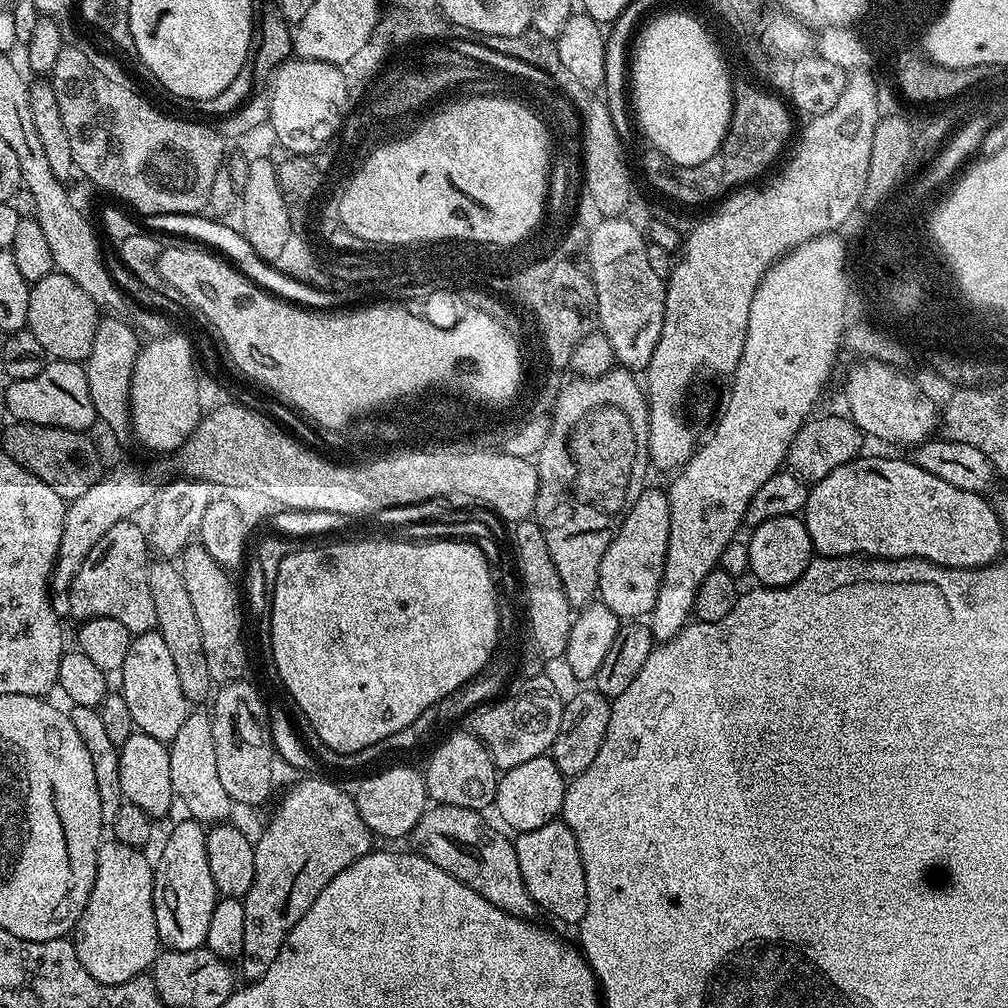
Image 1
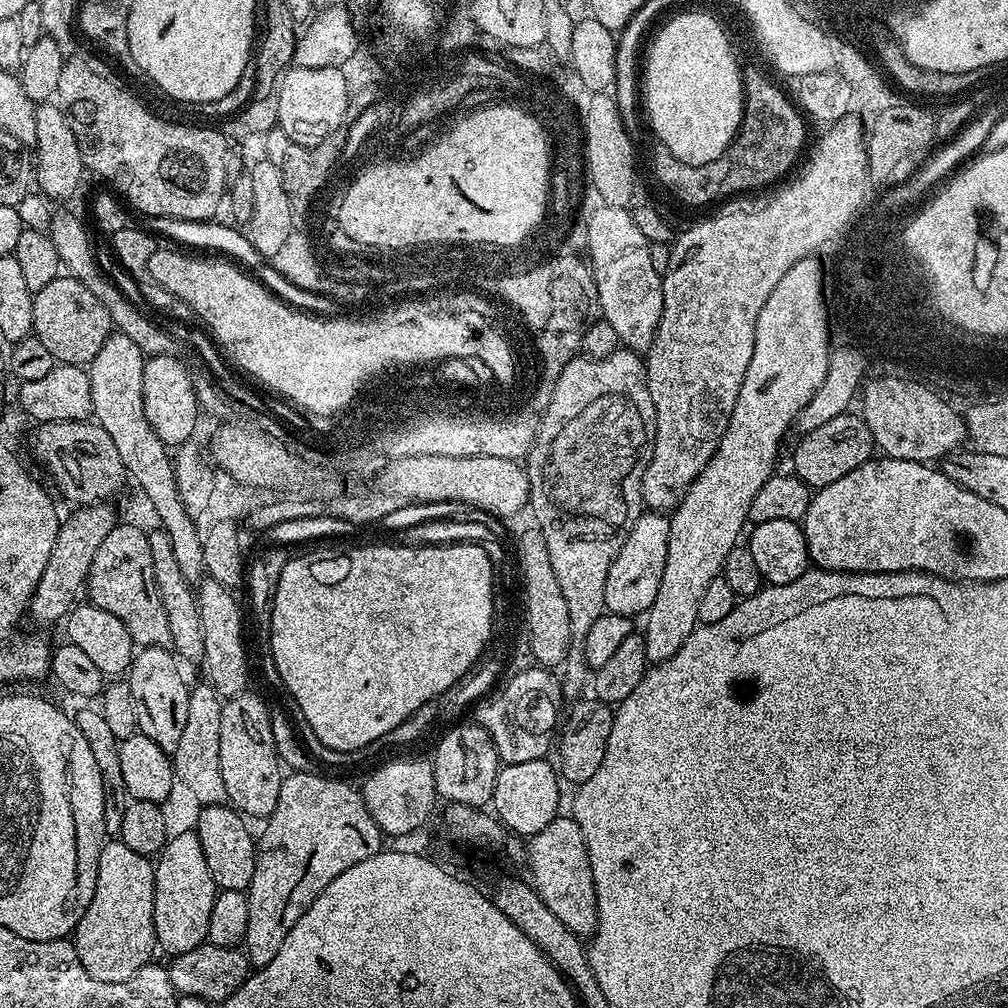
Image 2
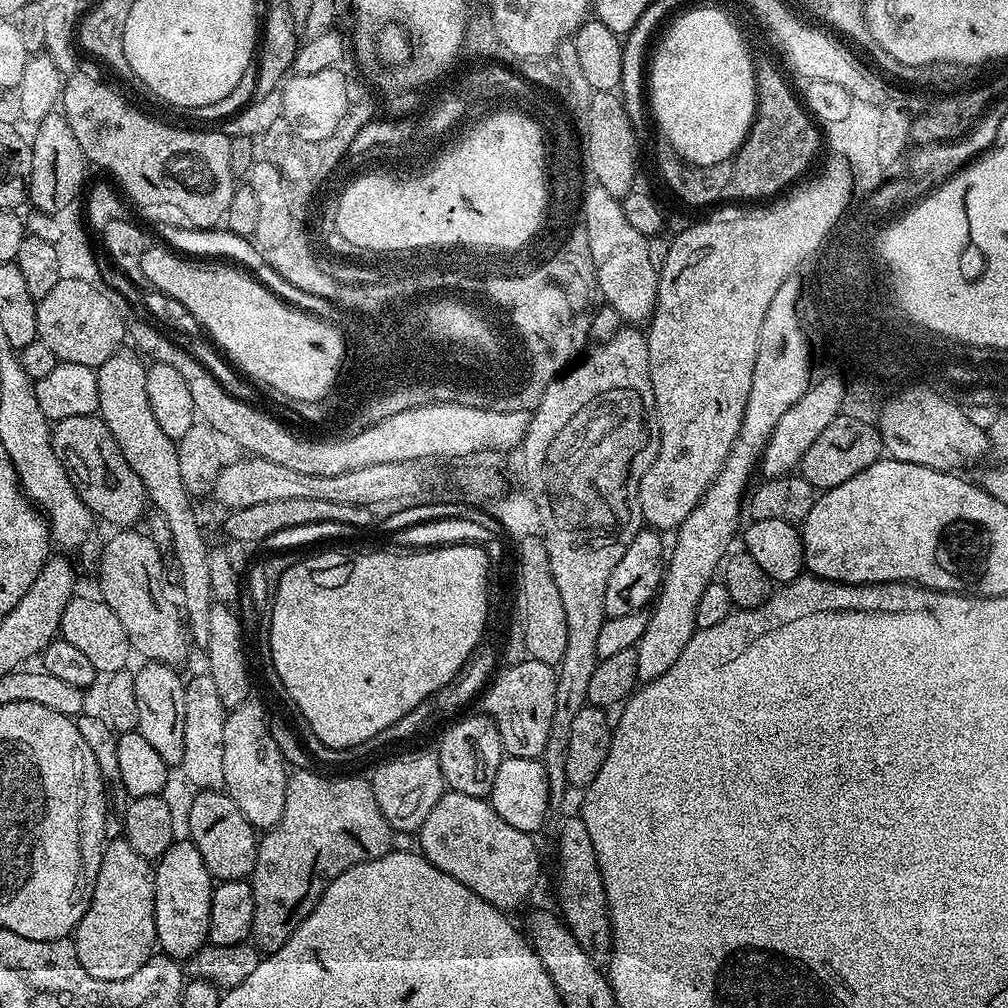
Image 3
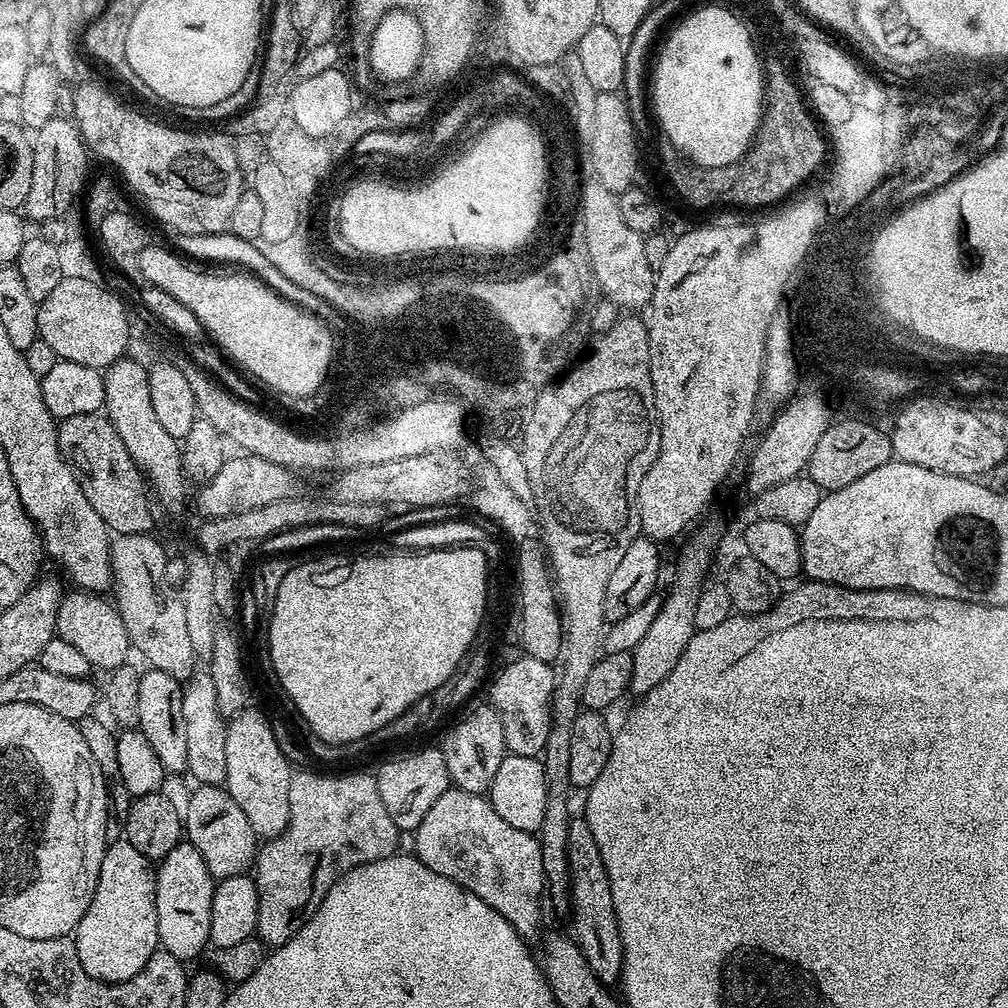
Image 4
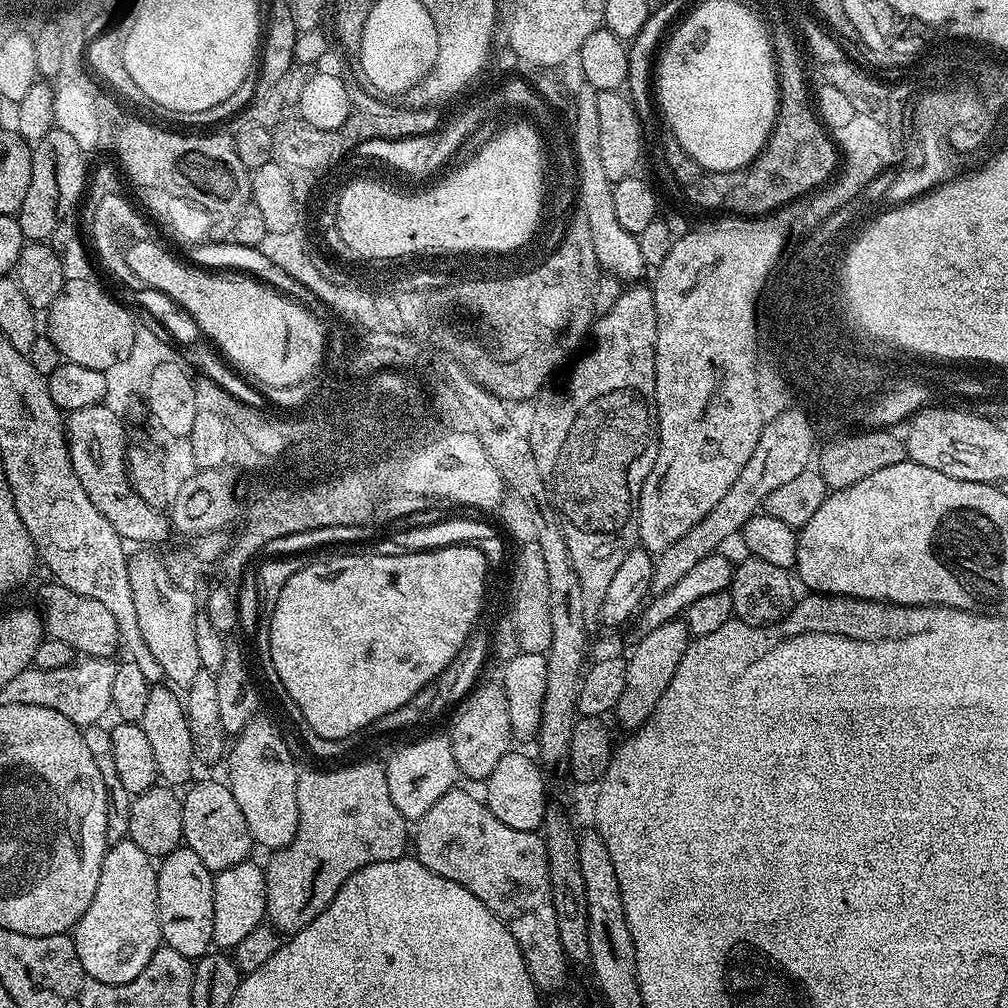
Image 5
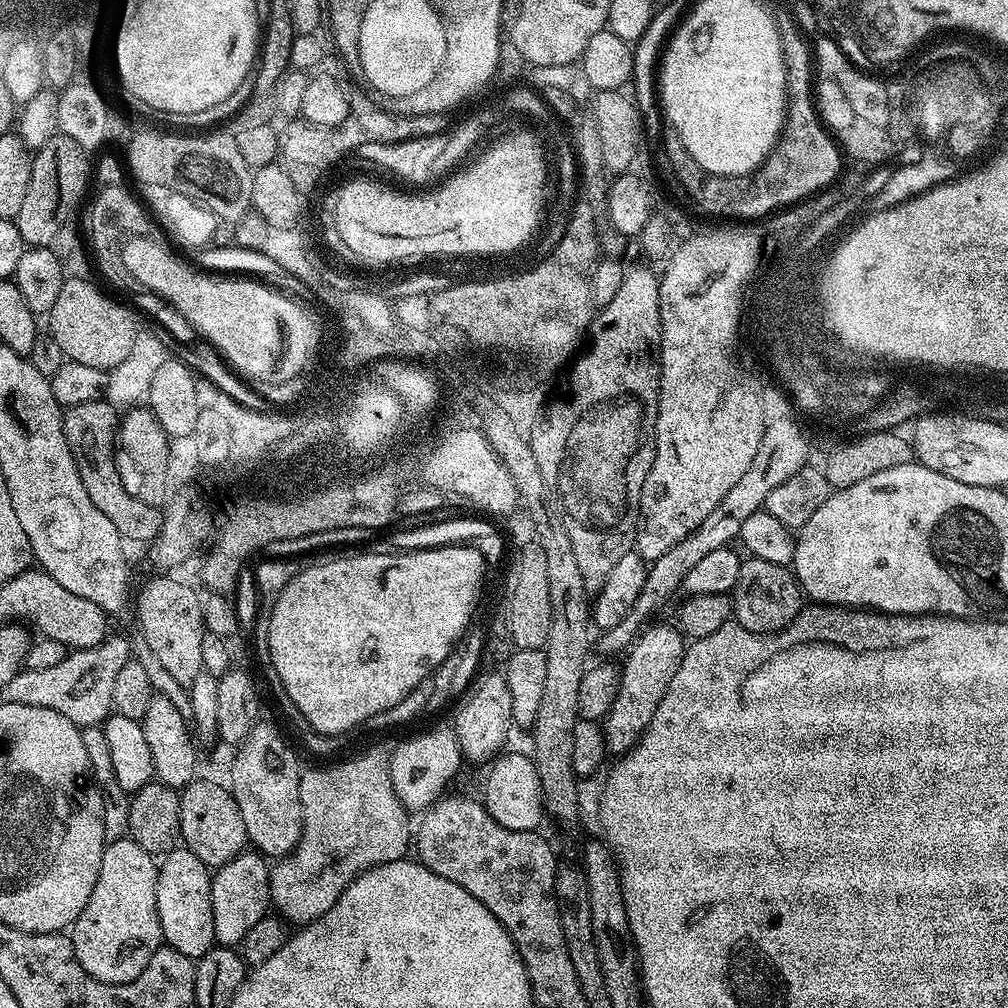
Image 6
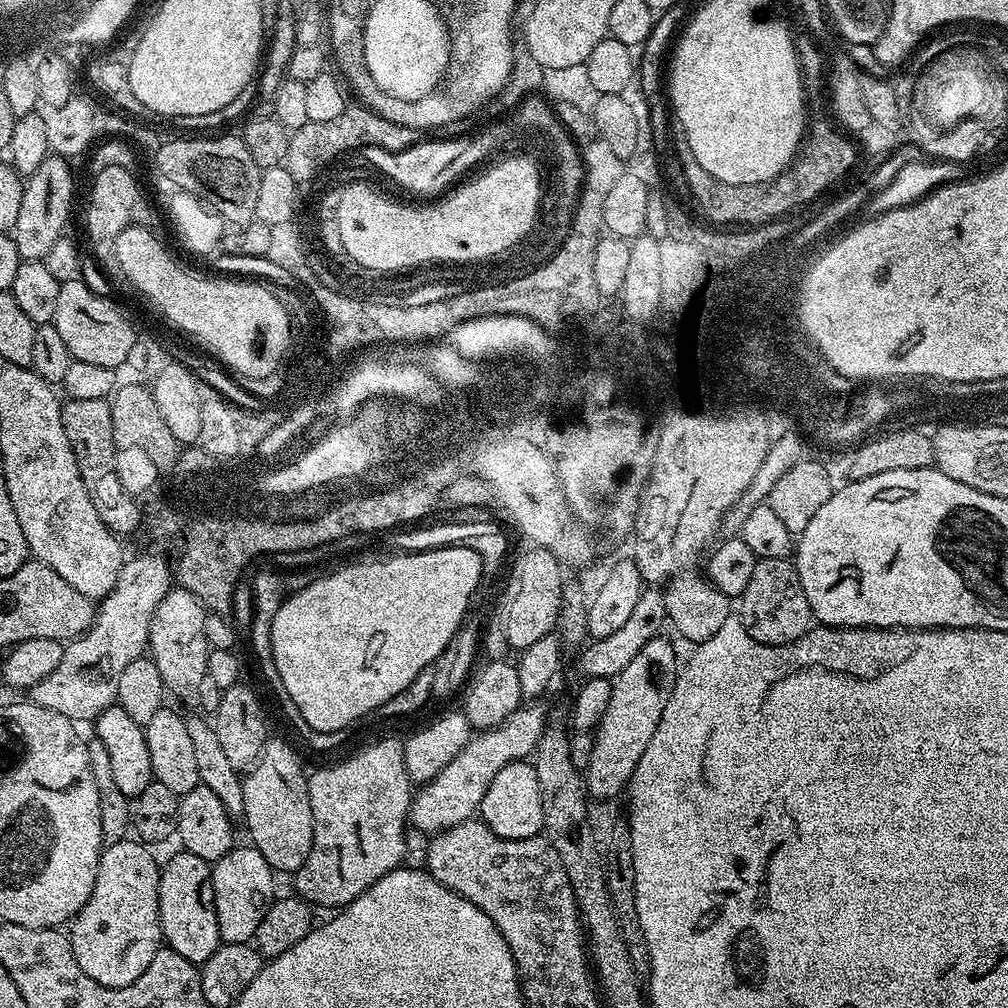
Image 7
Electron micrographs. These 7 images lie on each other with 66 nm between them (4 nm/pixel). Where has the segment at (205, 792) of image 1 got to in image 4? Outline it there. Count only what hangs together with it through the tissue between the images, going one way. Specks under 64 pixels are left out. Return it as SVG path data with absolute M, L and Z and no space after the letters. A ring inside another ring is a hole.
M193 671L182 686L182 714L186 722L187 773L201 784L223 785L226 776L226 734L227 721L218 710L217 694L211 671Z

